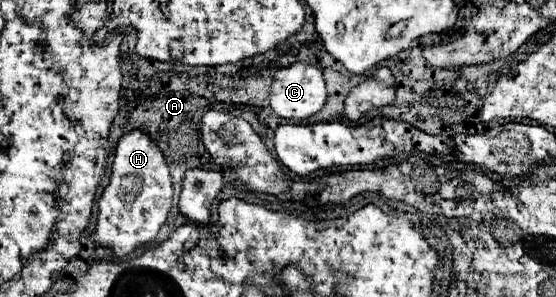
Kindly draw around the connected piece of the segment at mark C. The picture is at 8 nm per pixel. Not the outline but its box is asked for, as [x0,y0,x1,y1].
[269,62,327,120]

